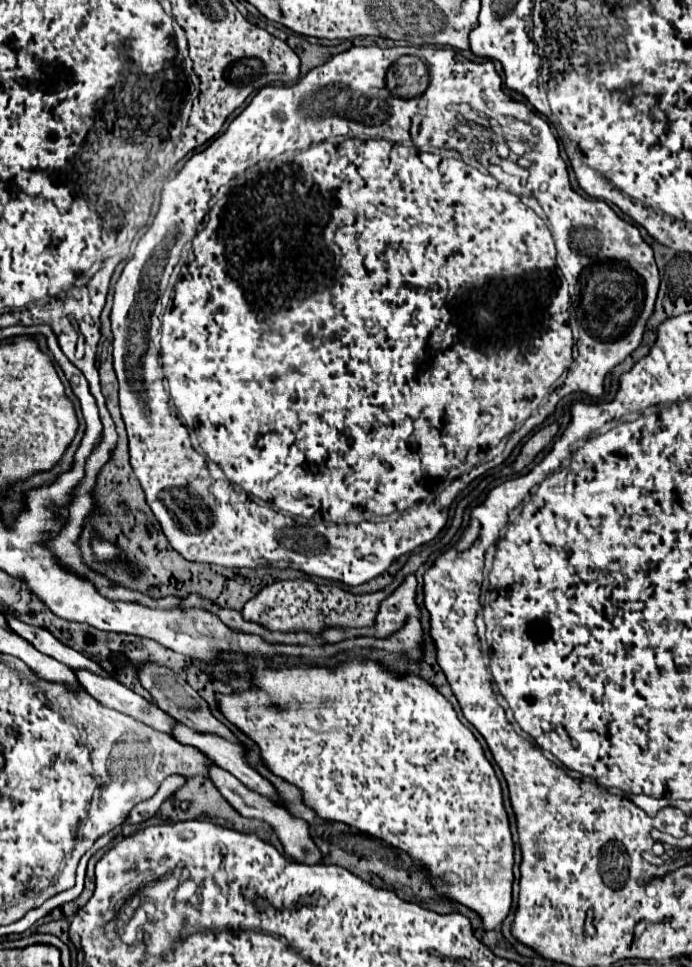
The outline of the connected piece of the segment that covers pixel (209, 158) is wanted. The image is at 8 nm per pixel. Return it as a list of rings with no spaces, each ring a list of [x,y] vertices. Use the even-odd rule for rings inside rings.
[[[370,46],[370,48],[350,48],[350,50],[346,50],[346,52],[342,52],[342,54],[336,54],[336,56],[334,56],[334,58],[330,58],[330,60],[328,60],[328,62],[326,62],[326,64],[322,64],[322,66],[318,66],[318,68],[312,68],[312,70],[310,70],[310,72],[308,72],[308,74],[306,74],[306,76],[304,76],[304,78],[300,78],[300,80],[298,80],[298,82],[296,82],[296,84],[294,84],[294,86],[266,86],[266,88],[262,88],[262,90],[260,90],[260,92],[258,92],[258,94],[256,94],[256,96],[254,96],[254,98],[252,98],[252,102],[250,102],[250,104],[248,104],[248,106],[246,106],[246,108],[244,108],[244,110],[242,110],[242,112],[240,112],[240,114],[238,114],[238,116],[236,116],[236,118],[234,118],[234,120],[232,120],[232,122],[230,122],[230,126],[228,126],[228,130],[226,130],[226,132],[224,132],[224,134],[220,134],[220,136],[218,136],[218,138],[216,138],[216,140],[212,140],[212,142],[210,142],[210,144],[208,144],[208,146],[206,146],[206,148],[204,148],[204,150],[200,150],[200,152],[196,152],[196,154],[194,154],[194,156],[192,156],[192,158],[190,158],[190,160],[188,160],[188,162],[186,162],[186,164],[184,164],[184,168],[182,168],[182,170],[180,170],[180,172],[178,172],[178,174],[176,174],[176,176],[174,176],[174,178],[172,178],[172,180],[168,180],[168,182],[166,182],[166,184],[164,184],[164,190],[162,190],[162,202],[160,202],[160,210],[158,210],[158,214],[156,214],[156,218],[154,218],[154,222],[152,222],[152,226],[150,226],[150,228],[148,228],[148,230],[146,230],[146,234],[144,234],[144,236],[142,236],[142,238],[140,238],[140,240],[138,240],[138,244],[136,244],[136,250],[134,250],[134,254],[132,254],[132,258],[130,258],[130,260],[128,260],[128,262],[126,262],[126,266],[124,266],[124,270],[122,270],[122,274],[120,274],[120,280],[118,280],[118,282],[116,282],[116,292],[114,292],[114,306],[112,306],[112,314],[110,314],[110,320],[112,320],[112,334],[114,334],[114,370],[116,370],[116,376],[118,376],[118,384],[120,384],[120,410],[122,410],[122,418],[124,418],[124,422],[126,422],[126,432],[128,432],[128,444],[130,444],[130,464],[132,464],[132,470],[134,470],[134,474],[136,474],[136,478],[138,478],[138,482],[140,482],[140,486],[142,486],[142,490],[144,490],[144,496],[146,496],[146,502],[148,502],[148,506],[150,506],[150,508],[152,508],[152,512],[154,512],[154,516],[156,516],[156,520],[158,520],[158,522],[160,522],[160,526],[162,526],[162,532],[164,532],[164,536],[166,536],[166,538],[168,538],[168,542],[170,542],[170,546],[172,546],[172,548],[174,548],[174,550],[176,550],[176,552],[180,552],[180,554],[182,554],[182,556],[184,556],[184,558],[186,558],[186,560],[192,560],[192,562],[206,562],[206,564],[220,564],[220,566],[228,566],[228,568],[258,568],[258,558],[260,558],[260,560],[266,560],[266,562],[268,562],[268,564],[270,564],[270,566],[272,566],[272,568],[294,568],[294,570],[300,570],[300,572],[304,572],[304,574],[306,574],[306,576],[308,576],[308,578],[322,578],[322,580],[332,580],[332,582],[342,582],[342,584],[348,584],[348,586],[360,586],[360,584],[364,584],[364,582],[370,582],[370,580],[374,580],[374,578],[376,578],[376,576],[380,576],[380,574],[382,574],[382,572],[386,572],[386,570],[388,570],[388,568],[390,568],[390,566],[392,566],[392,562],[394,562],[394,560],[398,560],[398,558],[400,558],[400,556],[402,556],[402,554],[408,554],[408,552],[414,552],[414,550],[416,550],[416,548],[418,548],[418,546],[422,546],[422,544],[426,544],[426,542],[430,542],[430,540],[434,540],[434,538],[436,538],[436,536],[438,536],[438,532],[440,532],[440,530],[442,530],[442,528],[444,528],[444,524],[446,524],[446,520],[448,520],[448,508],[450,508],[450,504],[452,504],[452,502],[454,502],[454,500],[456,500],[456,496],[458,496],[458,494],[460,494],[460,490],[464,490],[464,488],[466,488],[466,486],[452,486],[452,484],[456,484],[456,480],[462,480],[462,476],[464,476],[464,474],[470,474],[470,472],[472,472],[472,470],[474,470],[474,468],[478,468],[478,466],[484,466],[484,462],[486,462],[486,456],[488,456],[488,454],[490,454],[490,452],[492,452],[492,450],[494,450],[494,448],[496,448],[496,446],[498,446],[498,444],[500,444],[500,442],[502,442],[502,440],[508,440],[508,442],[506,442],[506,448],[504,448],[504,452],[502,452],[502,454],[500,454],[500,462],[504,462],[504,460],[506,460],[506,458],[508,458],[508,456],[510,456],[510,452],[512,452],[512,450],[514,450],[514,448],[516,448],[516,444],[518,444],[518,442],[520,442],[520,440],[522,440],[522,438],[524,438],[524,436],[526,436],[526,434],[528,434],[528,432],[530,432],[530,430],[534,430],[534,428],[536,428],[536,426],[540,426],[540,424],[542,424],[542,422],[544,422],[544,420],[546,420],[546,418],[548,418],[548,416],[550,416],[550,414],[552,414],[552,412],[554,412],[554,410],[556,410],[556,404],[558,404],[558,402],[560,402],[560,400],[562,400],[562,398],[564,398],[564,396],[568,396],[568,394],[574,394],[574,392],[584,392],[584,394],[590,394],[590,396],[602,396],[602,394],[604,394],[604,378],[606,378],[606,374],[608,374],[608,372],[610,372],[610,370],[612,370],[612,368],[614,368],[614,366],[618,366],[618,364],[620,364],[620,362],[622,362],[622,360],[624,360],[624,358],[628,358],[628,356],[630,356],[630,354],[632,354],[632,352],[634,352],[634,350],[636,350],[636,348],[638,348],[638,346],[640,346],[640,342],[642,342],[642,336],[644,336],[644,328],[646,328],[646,322],[648,322],[648,318],[650,318],[650,316],[652,316],[652,312],[654,312],[654,302],[656,302],[656,294],[658,294],[658,284],[660,284],[660,278],[658,278],[658,268],[656,268],[656,264],[654,264],[654,256],[652,256],[652,248],[650,248],[650,246],[648,246],[648,244],[646,244],[646,242],[644,242],[644,240],[642,240],[642,236],[640,236],[640,232],[638,232],[638,228],[636,228],[636,226],[634,226],[634,224],[630,224],[630,222],[626,222],[626,220],[622,220],[622,218],[620,218],[620,216],[618,216],[618,214],[616,214],[616,212],[614,212],[614,210],[612,210],[612,208],[610,208],[610,206],[608,206],[608,204],[606,204],[606,202],[602,202],[602,200],[592,200],[592,198],[584,198],[584,196],[580,196],[580,194],[576,194],[576,192],[574,192],[574,190],[572,190],[572,188],[570,188],[570,182],[568,182],[568,170],[566,170],[566,162],[564,162],[564,160],[562,160],[562,158],[560,158],[560,148],[558,148],[558,140],[556,140],[556,138],[554,138],[554,136],[552,136],[552,132],[550,132],[550,128],[548,128],[548,124],[546,124],[546,122],[542,122],[542,120],[528,120],[528,124],[530,124],[530,126],[528,126],[528,130],[526,130],[526,132],[524,132],[524,138],[526,138],[526,146],[528,146],[528,160],[530,160],[530,168],[528,168],[528,170],[530,170],[530,186],[528,186],[528,188],[530,188],[530,194],[532,194],[532,196],[528,196],[528,194],[524,194],[524,184],[526,184],[526,181],[525,181],[525,182],[521,182],[521,180],[520,180],[520,179],[519,179],[519,177],[517,177],[517,176],[513,176],[513,175],[510,175],[510,174],[507,174],[507,173],[506,173],[506,172],[504,172],[504,171],[503,171],[503,170],[502,170],[502,169],[501,169],[501,167],[499,167],[499,166],[497,166],[497,165],[493,165],[493,164],[492,164],[492,163],[491,163],[491,162],[490,162],[490,160],[489,160],[489,159],[490,159],[490,157],[489,157],[489,156],[488,156],[488,154],[487,154],[487,153],[486,153],[486,152],[485,152],[485,151],[484,151],[484,150],[483,150],[483,149],[478,149],[478,147],[477,147],[477,144],[478,144],[478,143],[476,143],[476,142],[473,142],[473,144],[472,144],[472,147],[471,147],[471,145],[470,145],[470,144],[469,144],[469,148],[468,148],[468,146],[467,146],[467,147],[465,147],[465,145],[463,145],[463,143],[464,143],[464,142],[460,142],[460,141],[461,141],[461,138],[458,138],[458,137],[457,137],[457,136],[456,136],[456,146],[454,146],[454,132],[456,132],[456,126],[458,126],[458,124],[460,124],[460,122],[458,122],[458,118],[456,118],[456,116],[458,116],[458,114],[460,114],[460,112],[462,112],[462,106],[470,106],[470,108],[472,108],[472,112],[492,112],[492,124],[490,124],[490,128],[494,128],[494,132],[496,132],[496,118],[518,118],[518,116],[520,116],[520,118],[540,118],[540,116],[532,116],[532,114],[530,114],[530,116],[524,116],[524,114],[516,114],[516,112],[518,112],[518,110],[514,110],[514,108],[520,108],[520,112],[530,112],[530,110],[524,110],[524,108],[526,108],[526,106],[524,106],[524,104],[518,104],[518,102],[512,102],[512,100],[510,100],[510,98],[508,98],[508,94],[506,94],[506,92],[504,92],[504,90],[502,90],[502,80],[500,80],[500,76],[498,76],[498,74],[496,74],[496,70],[494,70],[494,66],[492,66],[492,62],[486,62],[486,64],[474,64],[474,62],[470,62],[470,60],[466,60],[466,58],[464,58],[464,56],[462,56],[462,54],[460,54],[460,52],[454,52],[454,50],[432,50],[432,48],[426,48],[426,46],[422,46],[422,48],[416,48],[416,46],[408,46],[408,48],[378,48],[378,46]],[[402,54],[410,54],[410,56],[418,56],[418,58],[422,58],[422,60],[424,60],[424,62],[426,62],[426,66],[430,66],[430,68],[434,68],[434,96],[420,96],[420,98],[418,98],[418,96],[416,96],[416,98],[396,98],[396,96],[392,96],[392,94],[390,94],[390,92],[388,92],[388,90],[386,90],[386,86],[384,86],[384,72],[386,72],[386,70],[388,70],[388,66],[390,66],[390,64],[392,64],[392,62],[394,62],[394,60],[398,60],[398,58],[400,58],[400,56],[402,56]],[[416,112],[420,112],[420,116],[424,116],[424,124],[422,124],[422,130],[424,130],[424,126],[428,126],[428,134],[432,134],[432,142],[436,142],[436,148],[429,148],[429,149],[426,149],[426,148],[425,148],[425,149],[423,149],[423,150],[421,150],[421,149],[420,149],[420,148],[416,148],[416,146],[414,146],[414,144],[412,144],[412,136],[410,136],[410,126],[412,126],[412,118],[414,118],[414,114],[416,114]],[[188,242],[192,242],[192,256],[194,256],[194,258],[192,258],[192,280],[184,280],[184,278],[178,278],[178,282],[176,282],[176,284],[174,284],[174,288],[172,288],[172,294],[170,294],[170,300],[168,300],[168,302],[166,302],[166,308],[164,308],[164,304],[162,304],[162,296],[164,296],[164,292],[166,292],[166,288],[168,288],[168,278],[170,278],[170,274],[172,274],[172,270],[174,270],[174,266],[176,266],[176,264],[178,264],[178,260],[180,260],[180,254],[182,254],[182,250],[184,250],[184,246],[186,246],[186,244],[188,244]],[[554,244],[556,244],[556,248],[572,248],[572,250],[576,250],[576,248],[578,248],[578,250],[580,250],[580,248],[582,248],[582,252],[578,252],[578,254],[576,254],[576,252],[572,252],[572,254],[568,254],[568,256],[570,256],[570,258],[580,258],[580,260],[584,260],[584,258],[586,258],[586,260],[592,260],[592,258],[594,258],[594,260],[596,260],[596,258],[608,258],[608,260],[618,260],[618,262],[594,262],[594,264],[590,264],[590,262],[588,262],[588,266],[572,266],[572,262],[564,262],[564,258],[560,258],[560,250],[558,250],[558,258],[556,258],[556,248],[554,248]],[[556,260],[558,260],[558,268],[560,268],[560,270],[562,270],[562,274],[564,274],[564,278],[566,278],[566,282],[568,282],[568,284],[570,284],[570,298],[572,298],[572,302],[570,302],[570,298],[568,298],[568,284],[566,284],[566,282],[564,282],[564,278],[562,278],[562,276],[560,276],[560,280],[558,280],[558,274],[556,274]],[[626,262],[628,262],[628,266],[632,266],[632,268],[630,268],[630,274],[624,274],[624,264],[626,264]],[[568,302],[570,302],[570,310],[572,310],[572,322],[570,322],[570,324],[568,324],[568,316],[570,316],[570,314],[568,314]],[[608,308],[618,308],[618,310],[620,310],[620,314],[618,314],[618,316],[616,316],[616,326],[620,326],[620,328],[606,328],[606,318],[610,318],[610,314],[608,314]],[[574,324],[576,324],[576,328],[578,328],[578,342],[576,342],[576,348],[578,348],[578,358],[576,358],[576,362],[574,362],[574,360],[572,360],[572,344],[574,344],[574,338],[572,338],[572,330],[570,330],[570,326],[572,326],[572,328],[574,328]],[[160,326],[162,326],[162,338],[160,338],[160,356],[158,356],[158,348],[156,348],[156,344],[154,344],[154,338],[156,338],[156,336],[158,336],[158,332],[160,332]],[[564,372],[566,372],[566,378],[564,378],[564,382],[562,382],[562,384],[560,384],[560,388],[554,388],[554,394],[550,394],[550,386],[552,386],[552,384],[554,384],[554,382],[556,382],[556,380],[558,380],[558,378],[560,378],[560,376],[562,376],[562,374],[564,374]]]

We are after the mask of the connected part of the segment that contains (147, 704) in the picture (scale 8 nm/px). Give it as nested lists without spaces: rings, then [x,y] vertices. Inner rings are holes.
[[[78,670],[76,676],[84,690],[88,690],[88,694],[92,694],[92,698],[96,698],[102,706],[112,706],[122,714],[132,714],[132,718],[140,718],[140,722],[152,726],[154,730],[172,730],[172,718],[166,712],[162,712],[154,702],[116,682],[114,678],[102,678],[88,670]]]

